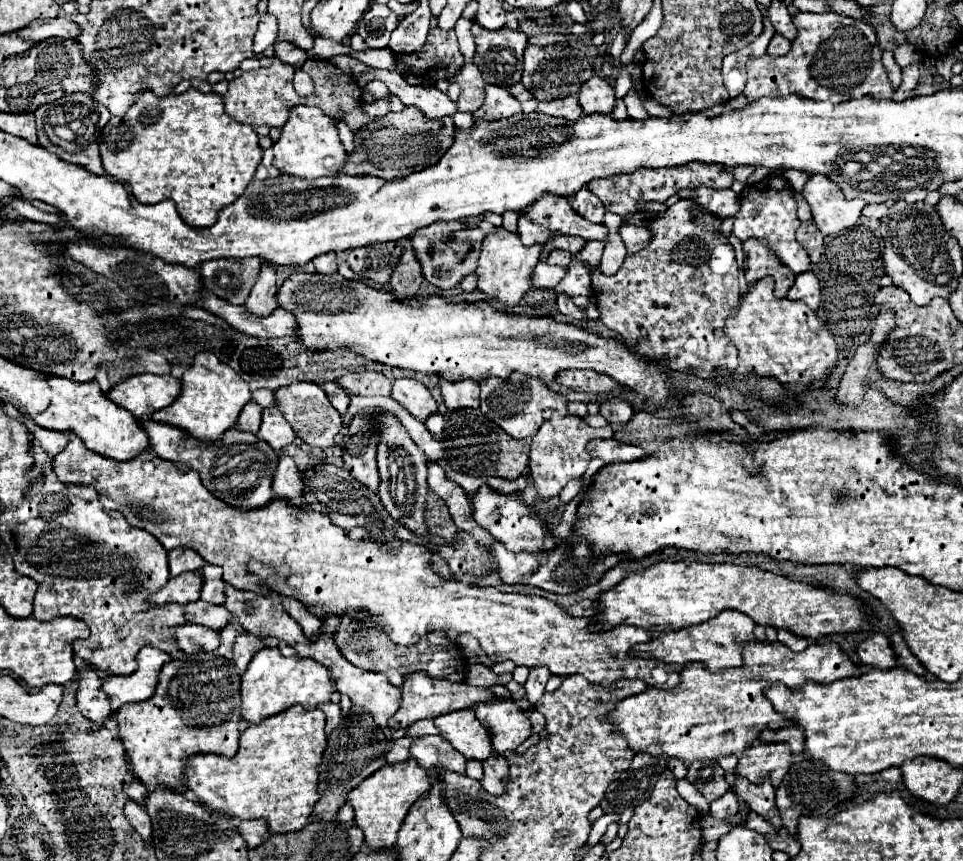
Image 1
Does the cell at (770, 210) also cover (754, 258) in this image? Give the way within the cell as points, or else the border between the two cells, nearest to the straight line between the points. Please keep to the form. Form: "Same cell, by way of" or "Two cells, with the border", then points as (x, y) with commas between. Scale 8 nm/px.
Two cells, with the border (743, 242), (751, 238), (763, 240), (775, 253), (779, 262), (788, 266), (788, 269), (796, 275)

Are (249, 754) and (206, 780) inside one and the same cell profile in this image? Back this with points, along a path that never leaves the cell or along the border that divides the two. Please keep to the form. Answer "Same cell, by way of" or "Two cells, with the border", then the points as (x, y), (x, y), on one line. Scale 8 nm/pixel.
Same cell, by way of (236, 784), (217, 781)

